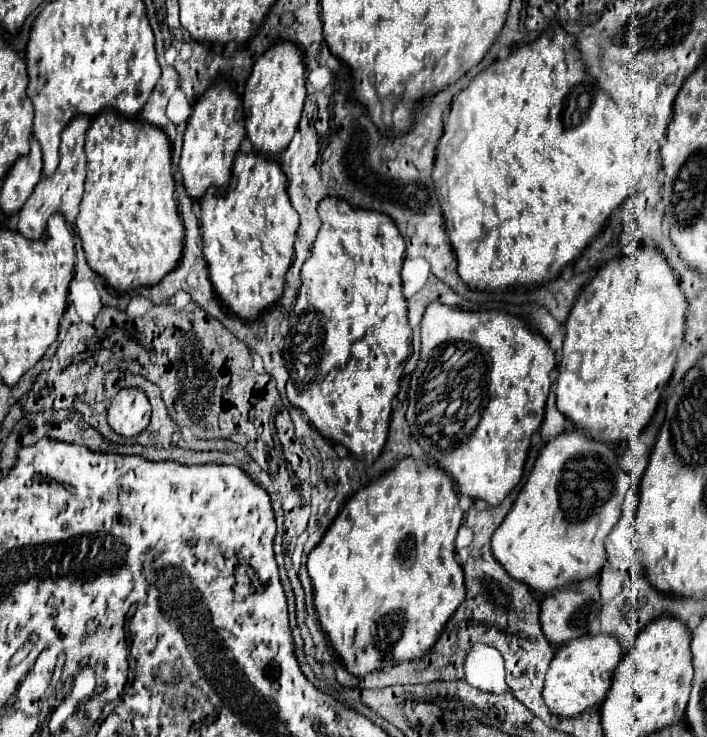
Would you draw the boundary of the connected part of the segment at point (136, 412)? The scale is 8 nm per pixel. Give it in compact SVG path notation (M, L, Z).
M137 388L119 390L107 410L109 426L125 438L141 434L149 424L149 416L151 404L147 396Z

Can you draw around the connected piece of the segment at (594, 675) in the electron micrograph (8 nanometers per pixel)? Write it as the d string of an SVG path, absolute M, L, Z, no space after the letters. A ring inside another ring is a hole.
M609 634L581 636L563 644L555 654L555 658L551 660L545 676L543 700L549 712L559 718L573 718L577 714L583 714L585 710L599 708L613 682L613 672L619 660L621 660L621 646L617 638Z

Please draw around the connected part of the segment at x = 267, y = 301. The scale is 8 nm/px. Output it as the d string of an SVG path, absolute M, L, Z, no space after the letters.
M237 154L233 164L231 184L227 188L209 188L201 198L201 236L203 256L209 266L209 278L217 300L221 300L235 316L245 322L255 322L261 312L281 298L285 274L293 262L295 232L299 214L293 210L287 196L287 178L279 164L259 158L257 154Z

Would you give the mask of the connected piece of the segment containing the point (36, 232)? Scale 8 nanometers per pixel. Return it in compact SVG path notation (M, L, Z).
M75 116L67 128L61 134L61 164L55 170L53 176L43 176L41 182L35 186L33 194L29 196L29 202L25 202L25 206L19 212L19 224L17 230L21 236L25 238L41 238L41 234L45 232L47 220L51 214L63 214L67 224L75 224L75 218L79 214L79 204L83 198L83 180L85 180L85 166L87 166L87 158L85 158L85 132L89 128L89 118L87 116Z

